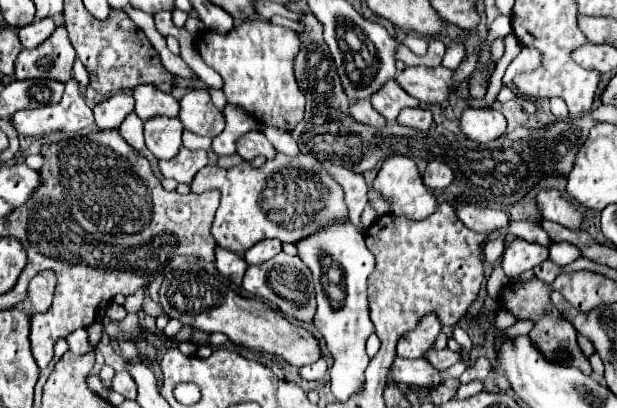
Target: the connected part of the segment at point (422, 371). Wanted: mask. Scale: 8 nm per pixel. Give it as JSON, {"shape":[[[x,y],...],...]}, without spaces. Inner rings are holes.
{"shape":[[[395,359],[395,365],[391,367],[389,379],[399,385],[425,385],[435,387],[441,383],[439,371],[423,359]]]}

